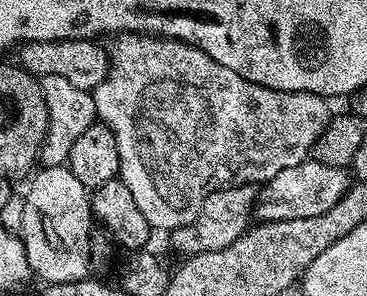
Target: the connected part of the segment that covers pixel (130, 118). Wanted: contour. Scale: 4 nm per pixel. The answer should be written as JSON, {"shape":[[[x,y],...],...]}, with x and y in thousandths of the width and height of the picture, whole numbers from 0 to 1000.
{"shape":[[[327,111],[311,122],[305,145],[313,149],[300,149],[297,159],[302,233],[292,247],[292,267],[275,287],[264,287],[253,311],[259,385],[267,412],[286,419],[308,449],[308,463],[319,463],[322,601],[332,605],[341,625],[351,625],[351,642],[373,676],[384,720],[395,720],[395,747],[406,747],[406,760],[425,784],[463,787],[482,777],[485,767],[515,760],[542,730],[548,693],[578,645],[594,645],[602,632],[651,632],[659,618],[714,625],[744,598],[755,598],[755,584],[766,584],[766,571],[790,571],[798,557],[820,557],[845,527],[853,490],[864,476],[864,463],[875,463],[886,422],[907,399],[907,375],[891,365],[894,338],[883,324],[817,307],[747,307],[722,287],[668,274],[668,260],[657,260],[657,247],[635,247],[635,233],[613,233],[613,220],[580,206],[580,193],[569,193],[569,179],[512,145],[496,145],[490,132]]]}

